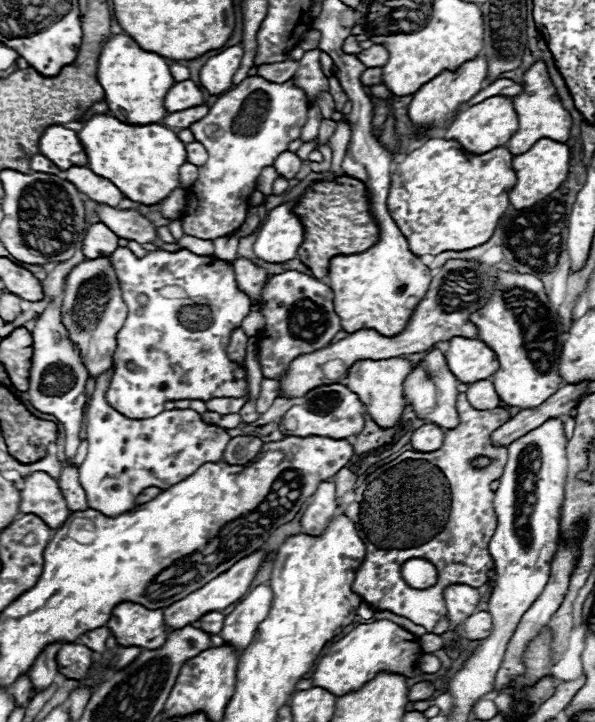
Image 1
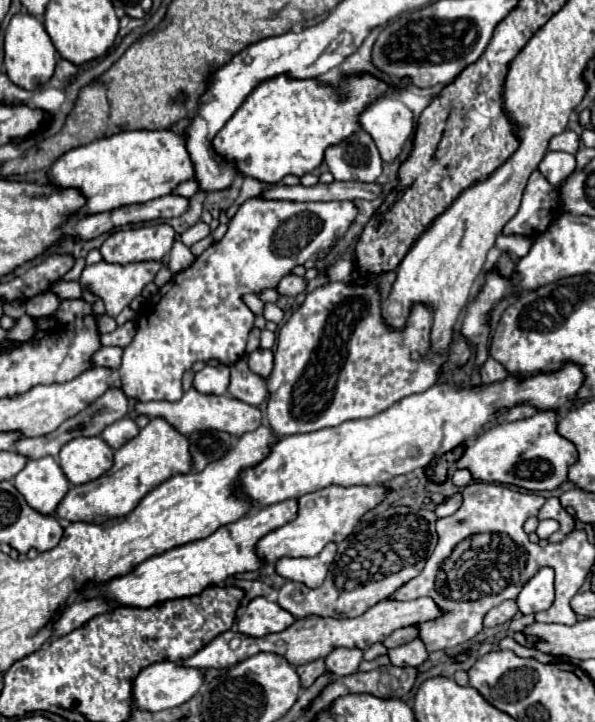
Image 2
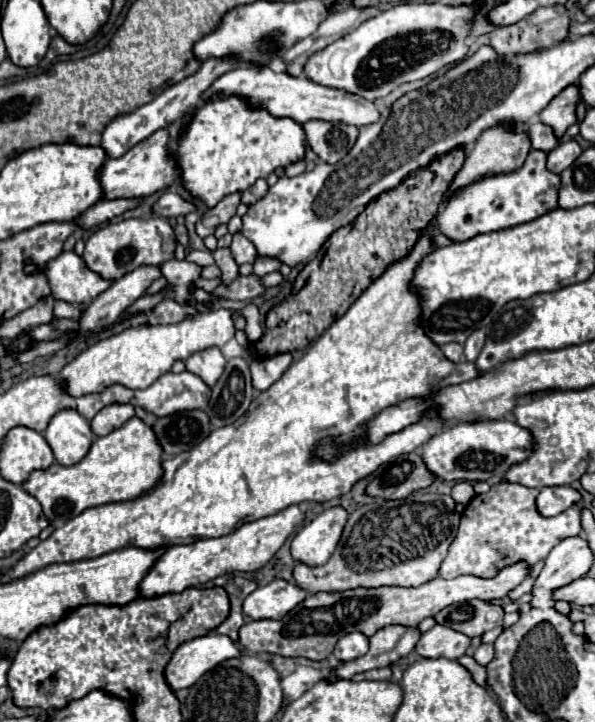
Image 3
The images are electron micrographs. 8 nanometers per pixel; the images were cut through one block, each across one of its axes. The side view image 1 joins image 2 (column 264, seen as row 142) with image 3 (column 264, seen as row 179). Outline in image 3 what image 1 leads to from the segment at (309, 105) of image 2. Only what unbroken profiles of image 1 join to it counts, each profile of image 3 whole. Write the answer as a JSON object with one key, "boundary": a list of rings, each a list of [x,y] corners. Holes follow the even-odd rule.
{"boundary":[[[238,96],[200,104],[176,148],[184,186],[202,198],[208,208],[216,206],[228,194],[244,192],[258,178],[268,178],[270,172],[304,160],[304,156],[306,132],[296,120],[270,116],[262,106],[250,108]]]}

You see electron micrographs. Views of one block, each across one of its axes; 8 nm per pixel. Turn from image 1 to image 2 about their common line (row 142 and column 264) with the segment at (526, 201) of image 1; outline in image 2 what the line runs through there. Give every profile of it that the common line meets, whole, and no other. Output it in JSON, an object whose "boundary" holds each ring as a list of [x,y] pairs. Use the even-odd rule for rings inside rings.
{"boundary":[[[326,486],[322,490],[304,494],[298,498],[298,514],[292,522],[268,532],[262,536],[256,544],[256,554],[266,564],[274,564],[276,560],[284,556],[316,556],[328,542],[342,542],[352,530],[354,524],[358,524],[360,516],[380,504],[386,496],[384,486],[354,486],[354,488],[342,488],[342,486]]]}

